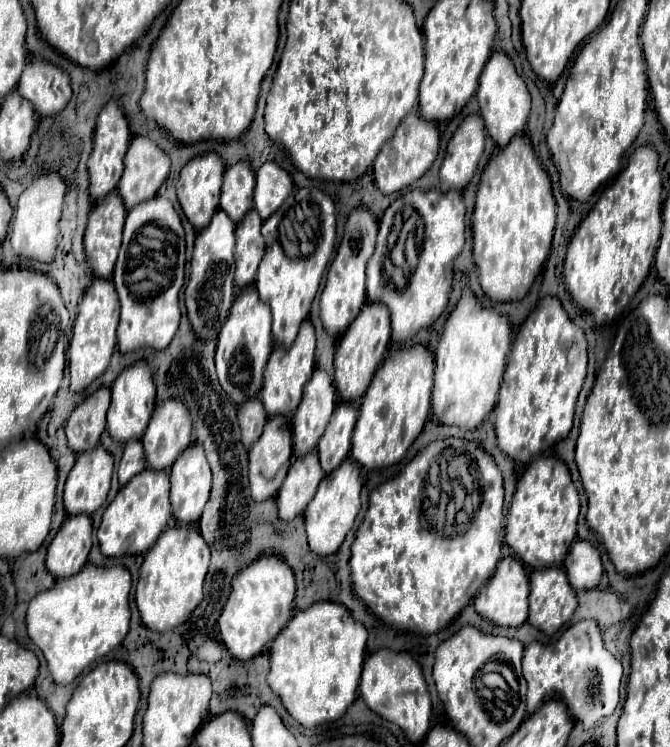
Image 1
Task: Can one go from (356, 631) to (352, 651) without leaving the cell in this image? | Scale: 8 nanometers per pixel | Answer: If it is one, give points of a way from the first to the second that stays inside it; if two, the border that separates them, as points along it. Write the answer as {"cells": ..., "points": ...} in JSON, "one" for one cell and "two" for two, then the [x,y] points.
{"cells":"one","points":[[357,641]]}

